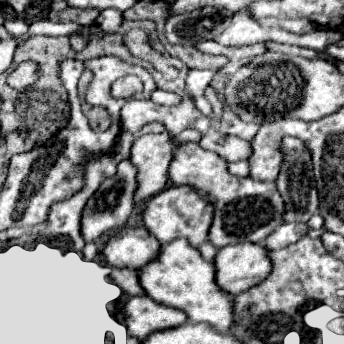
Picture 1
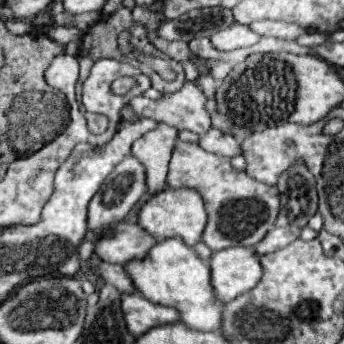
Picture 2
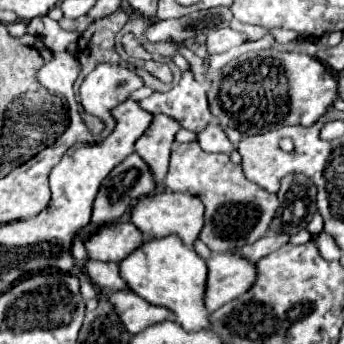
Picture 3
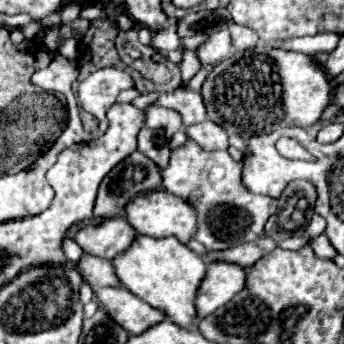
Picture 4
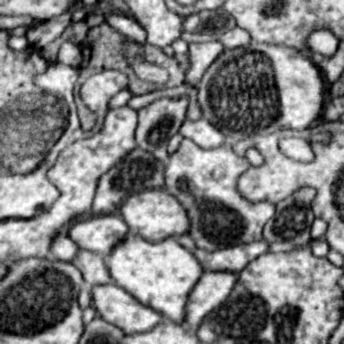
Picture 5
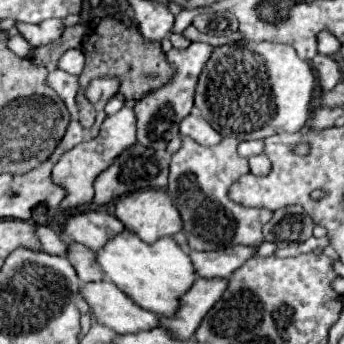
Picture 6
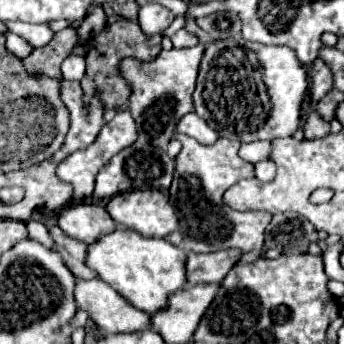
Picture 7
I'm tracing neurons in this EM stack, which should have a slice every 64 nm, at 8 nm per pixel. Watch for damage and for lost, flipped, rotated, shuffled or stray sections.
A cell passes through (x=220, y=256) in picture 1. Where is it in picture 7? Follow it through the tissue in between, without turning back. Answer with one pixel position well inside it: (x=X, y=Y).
(x=184, y=310)

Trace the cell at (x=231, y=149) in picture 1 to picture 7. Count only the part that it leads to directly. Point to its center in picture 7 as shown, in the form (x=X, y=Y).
(x=193, y=125)

